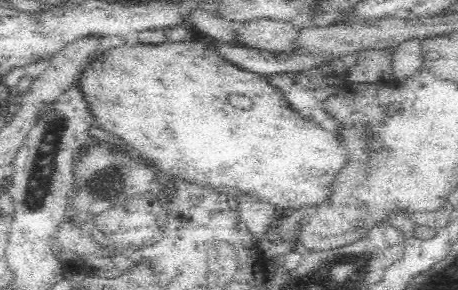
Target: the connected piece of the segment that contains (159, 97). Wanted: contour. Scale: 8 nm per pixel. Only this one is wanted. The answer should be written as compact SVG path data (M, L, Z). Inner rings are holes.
M203 37L175 44L144 45L138 43L137 45L124 44L113 47L107 50L106 54L102 57L101 63L86 68L85 75L82 76L82 82L83 89L86 90L87 102L91 104L91 111L95 112L95 120L97 120L97 124L103 130L121 136L127 144L131 144L133 148L137 148L145 158L153 160L152 167L158 167L177 180L187 181L191 185L196 186L199 184L200 188L209 189L209 186L227 186L227 188L233 188L233 190L241 190L241 192L245 192L245 194L249 194L253 198L259 198L259 200L273 205L279 211L283 208L313 210L317 207L315 204L321 204L321 202L325 202L327 198L333 196L335 176L345 168L345 164L349 160L349 150L345 148L343 140L339 140L339 136L335 132L323 130L317 122L311 122L309 118L301 116L297 110L291 107L291 103L287 101L287 97L283 95L283 91L279 87L271 84L264 75L241 70L238 65L223 58L219 51L212 46L211 42ZM231 94L243 94L243 96L247 96L247 98L253 100L253 106L245 108L245 110L231 106L229 104L229 96Z

